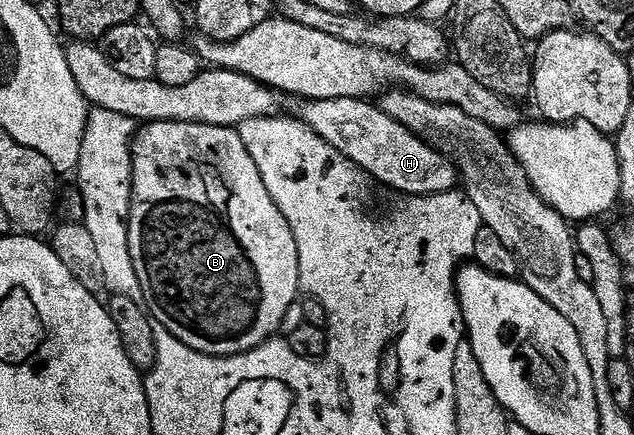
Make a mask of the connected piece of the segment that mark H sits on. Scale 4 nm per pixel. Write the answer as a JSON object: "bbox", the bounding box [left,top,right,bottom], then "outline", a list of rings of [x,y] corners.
{"bbox":[66,41,460,196],"outline":[[[71,41],[66,46],[66,59],[68,68],[72,68],[72,76],[80,88],[80,92],[86,97],[91,107],[107,110],[108,112],[120,112],[120,116],[128,116],[135,123],[147,122],[199,122],[200,124],[212,124],[213,126],[239,127],[244,120],[253,118],[276,118],[289,116],[299,118],[316,136],[320,136],[332,148],[336,148],[348,160],[352,160],[360,169],[366,171],[375,183],[383,182],[394,190],[399,190],[402,196],[421,196],[424,194],[447,194],[455,189],[460,175],[451,159],[447,158],[441,150],[434,149],[425,138],[417,138],[416,135],[404,124],[392,120],[383,112],[381,105],[373,101],[360,98],[337,98],[336,100],[310,100],[309,98],[295,98],[289,94],[282,94],[278,90],[272,90],[269,86],[262,86],[256,80],[244,76],[240,72],[231,70],[203,69],[196,80],[181,85],[180,88],[168,88],[168,84],[160,84],[157,80],[128,80],[121,72],[116,72],[112,64],[102,54],[97,45],[88,42]]]}

